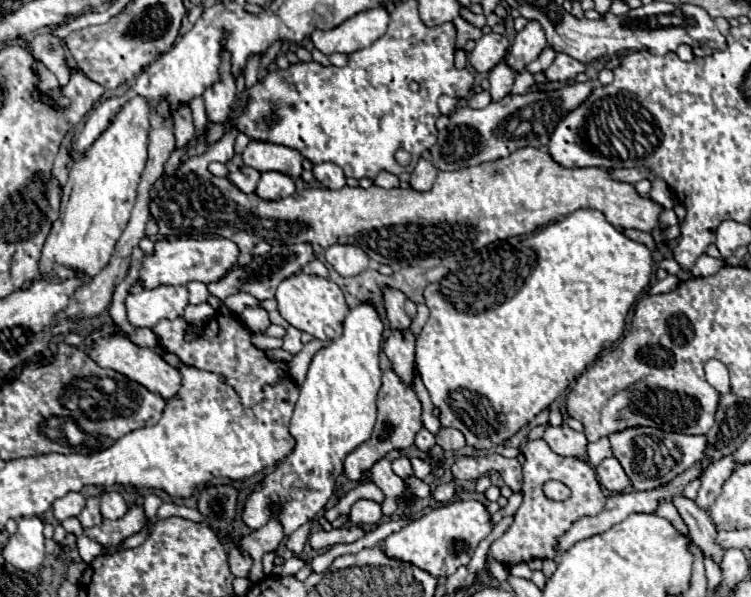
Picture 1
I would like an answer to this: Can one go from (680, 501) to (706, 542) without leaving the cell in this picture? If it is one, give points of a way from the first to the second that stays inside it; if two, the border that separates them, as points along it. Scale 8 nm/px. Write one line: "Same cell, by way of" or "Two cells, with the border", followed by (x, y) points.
Same cell, by way of (692, 510), (701, 520)

